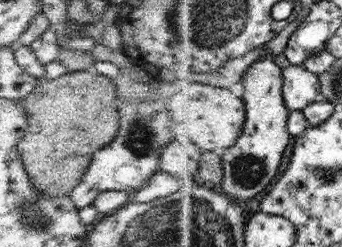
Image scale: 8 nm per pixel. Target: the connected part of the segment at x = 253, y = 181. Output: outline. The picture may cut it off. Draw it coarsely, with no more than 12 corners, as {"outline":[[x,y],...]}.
{"outline":[[266,53],[243,79],[248,123],[223,151],[222,189],[253,199],[291,145],[285,68]]}

